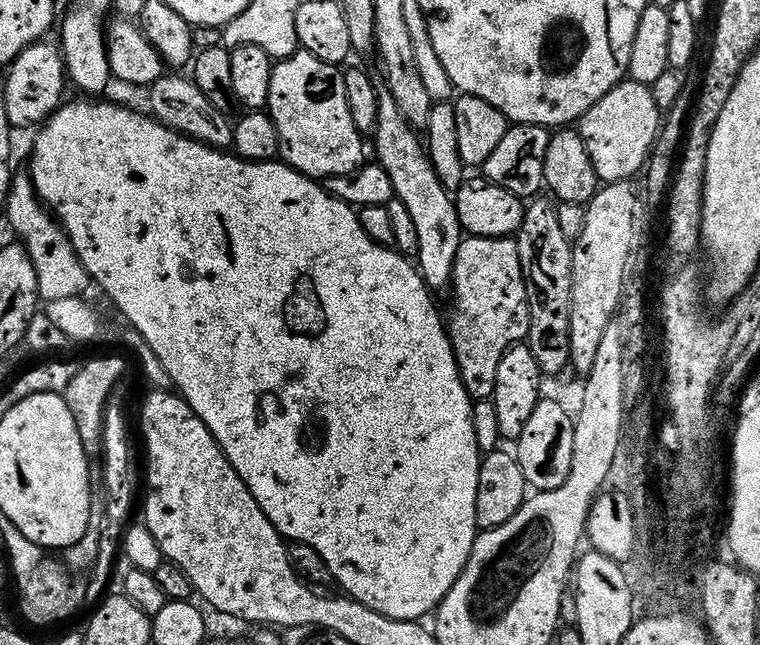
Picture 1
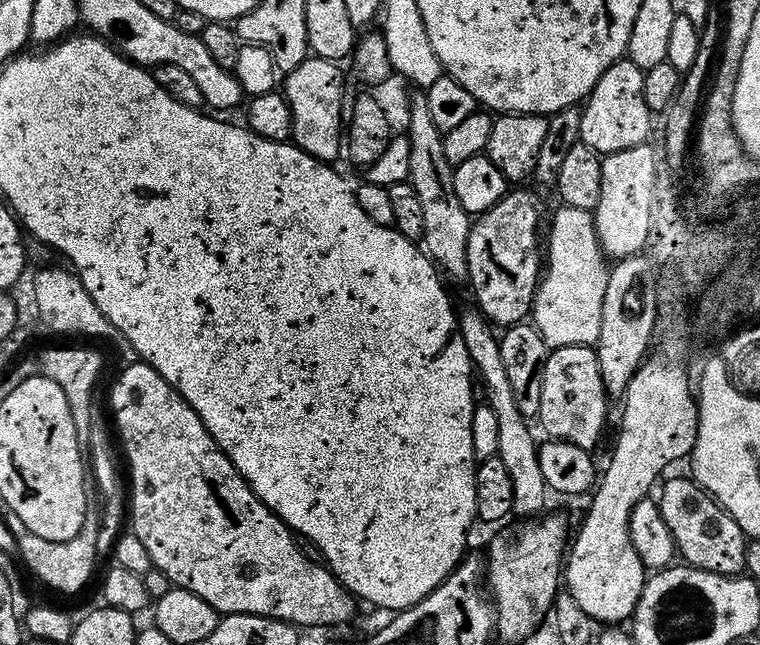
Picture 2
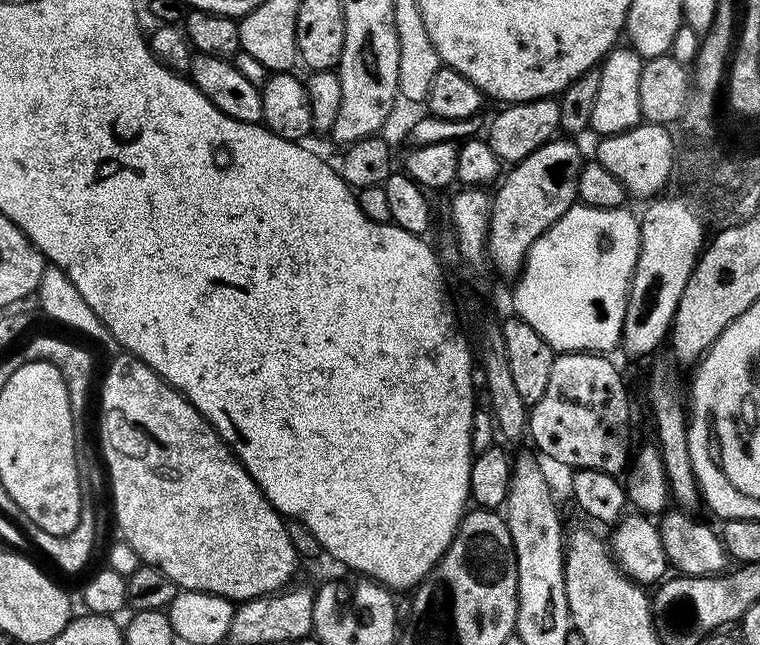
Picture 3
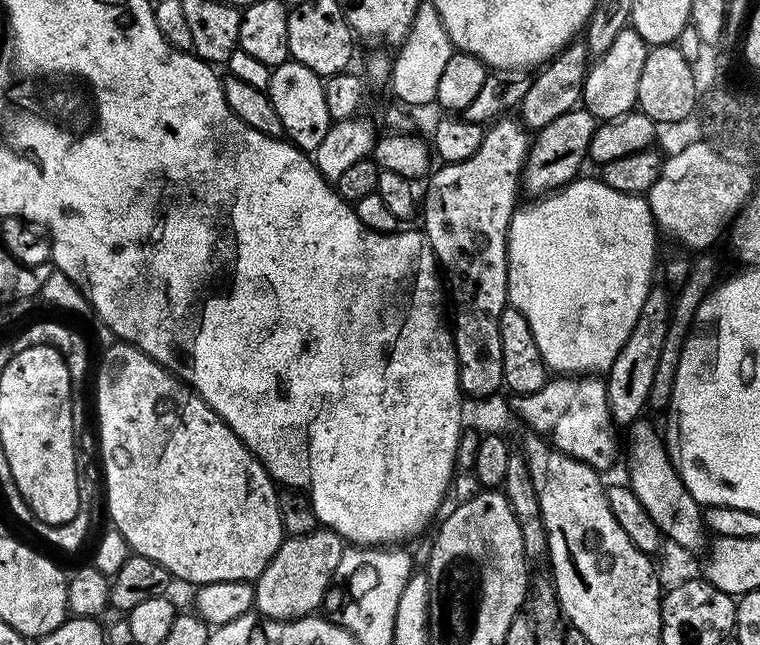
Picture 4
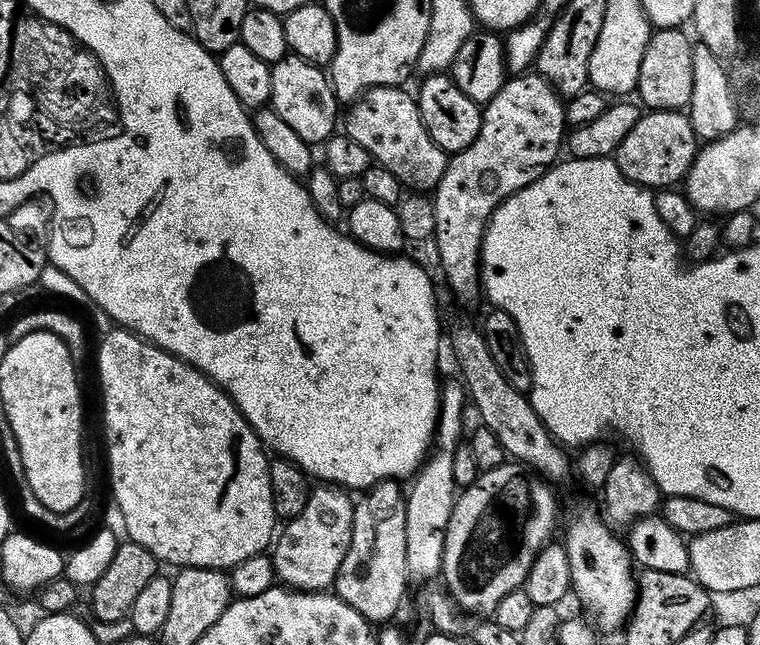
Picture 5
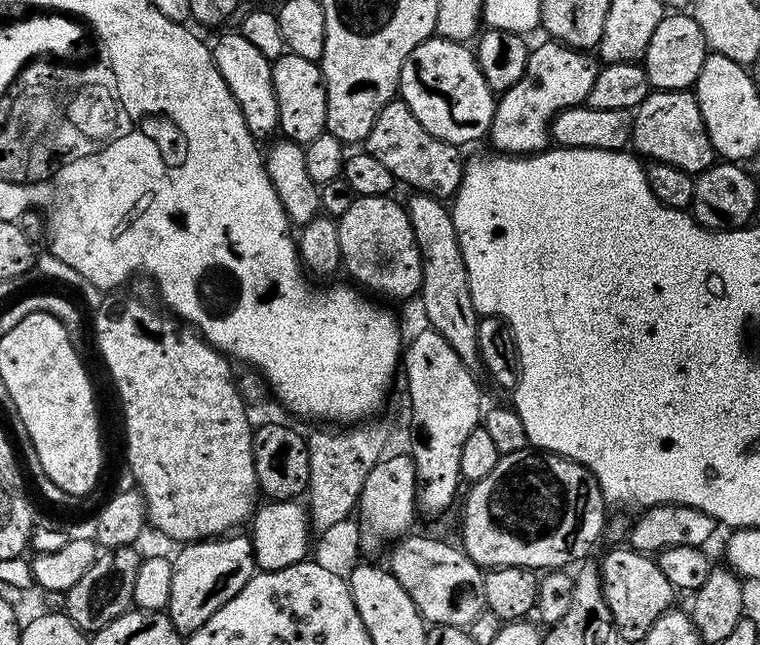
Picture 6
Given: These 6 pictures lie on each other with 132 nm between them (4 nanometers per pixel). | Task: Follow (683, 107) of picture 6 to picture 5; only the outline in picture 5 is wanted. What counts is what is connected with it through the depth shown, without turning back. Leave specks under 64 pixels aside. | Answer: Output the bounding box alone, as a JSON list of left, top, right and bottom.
[614,109,698,190]

